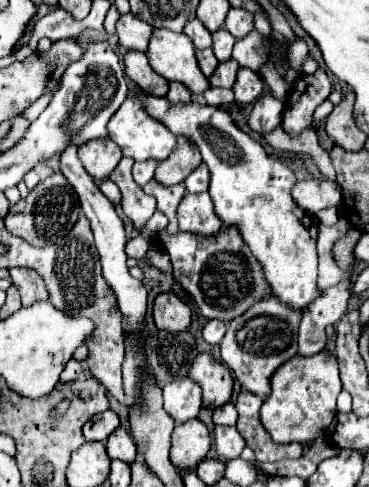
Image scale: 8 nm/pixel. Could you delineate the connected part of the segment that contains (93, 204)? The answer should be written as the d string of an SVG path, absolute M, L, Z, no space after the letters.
M67 147L67 151L61 155L61 173L75 187L75 191L79 195L79 201L81 201L81 209L83 209L85 217L91 221L91 231L95 235L95 245L97 245L97 251L99 251L99 257L101 257L103 277L105 277L109 289L113 291L113 295L117 299L117 307L119 307L119 311L125 319L125 329L123 329L123 337L125 337L123 389L125 389L125 395L131 399L131 403L135 403L143 395L143 381L151 377L149 363L147 363L147 353L145 353L145 343L147 343L147 321L145 321L145 315L147 315L147 289L143 287L141 281L137 281L129 275L129 267L125 263L127 261L127 255L125 255L127 239L125 239L123 221L115 213L113 203L99 191L95 181L89 177L85 167L81 165L75 147Z

